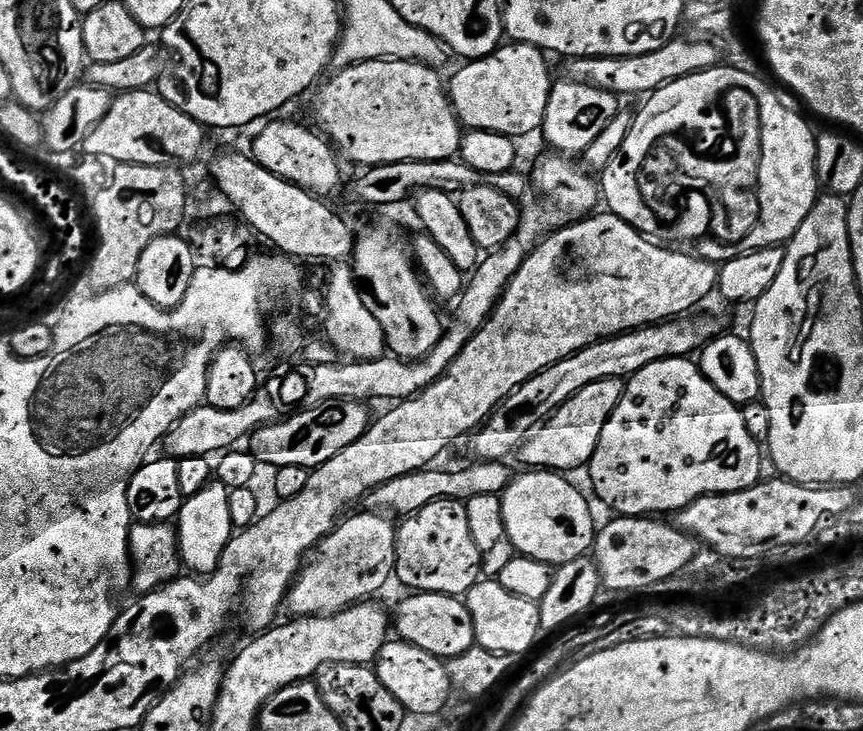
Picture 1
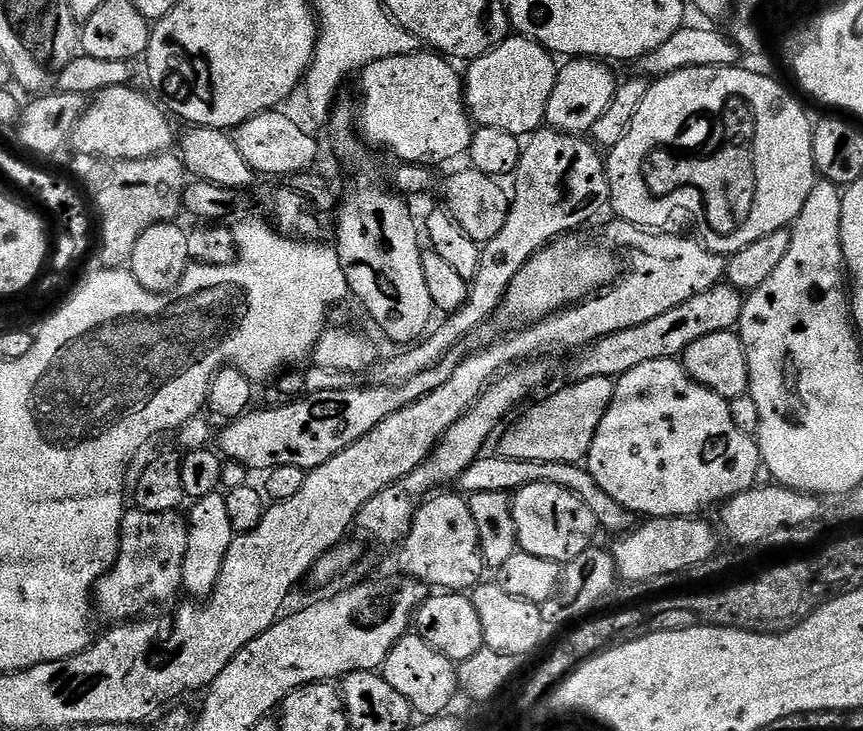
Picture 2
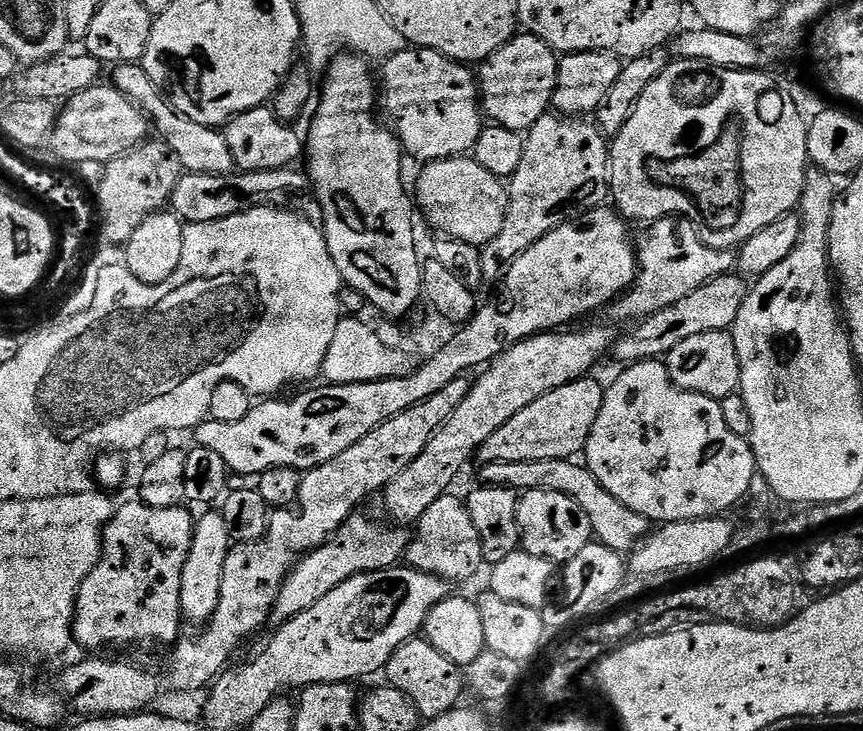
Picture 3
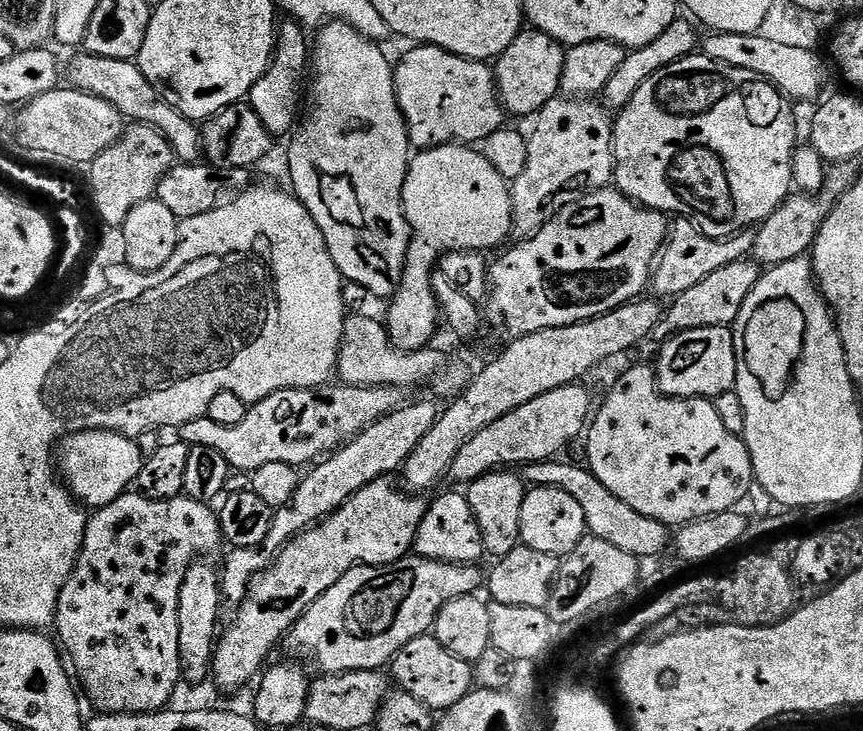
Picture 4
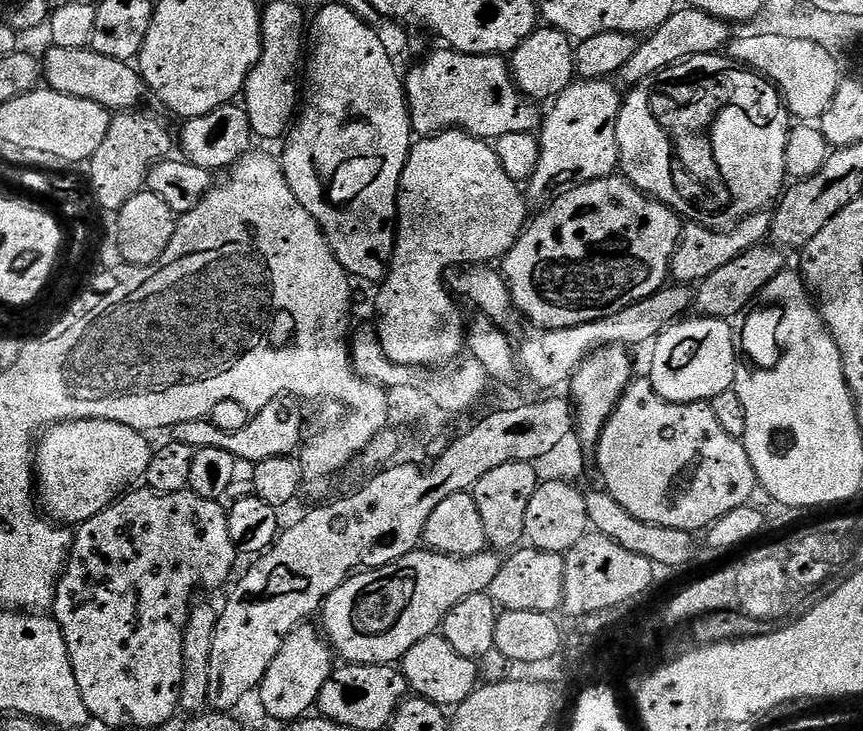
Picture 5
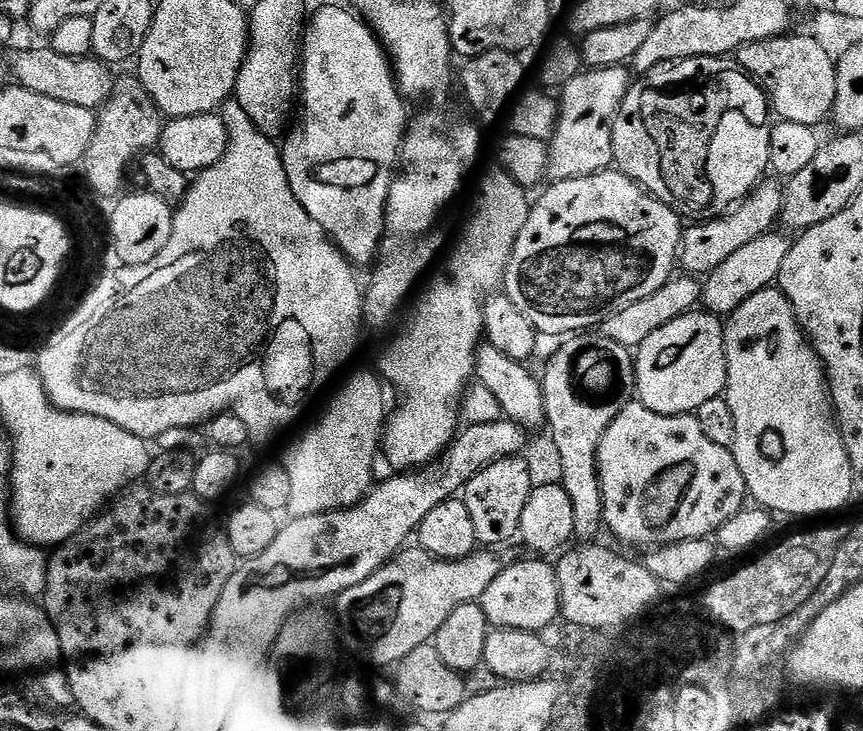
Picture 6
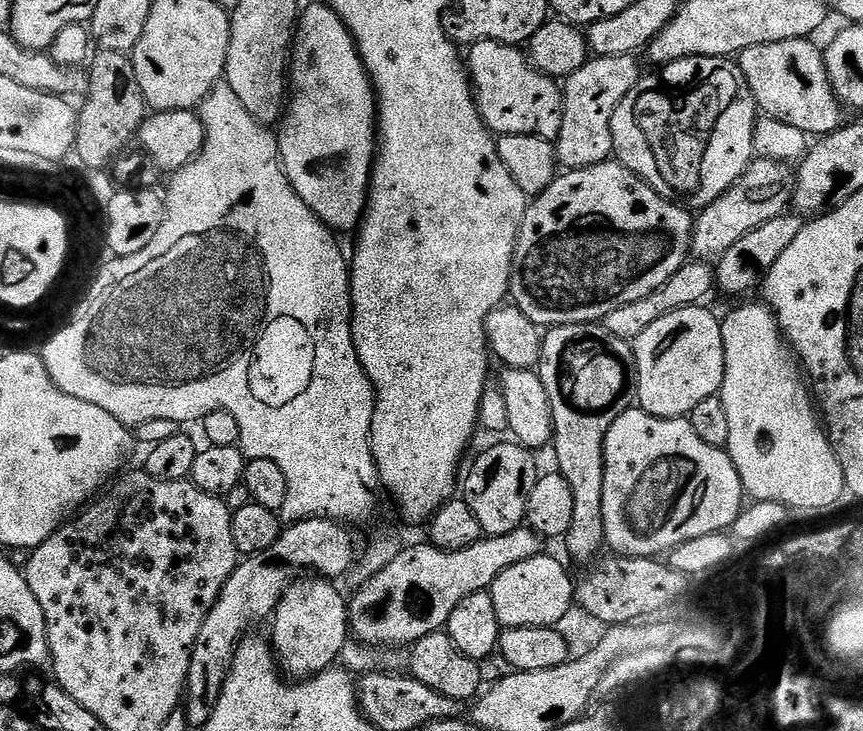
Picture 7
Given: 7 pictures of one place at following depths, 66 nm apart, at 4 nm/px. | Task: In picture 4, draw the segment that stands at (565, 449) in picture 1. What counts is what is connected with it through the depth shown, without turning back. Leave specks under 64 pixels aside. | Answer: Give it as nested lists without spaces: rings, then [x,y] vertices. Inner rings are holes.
[[[583,383],[567,384],[558,390],[550,390],[526,406],[518,406],[506,418],[490,422],[486,430],[480,430],[458,450],[454,465],[454,476],[463,482],[482,478],[487,472],[507,469],[509,466],[541,464],[561,455],[560,451],[571,440],[581,439],[586,425],[594,412],[592,396],[584,389]]]

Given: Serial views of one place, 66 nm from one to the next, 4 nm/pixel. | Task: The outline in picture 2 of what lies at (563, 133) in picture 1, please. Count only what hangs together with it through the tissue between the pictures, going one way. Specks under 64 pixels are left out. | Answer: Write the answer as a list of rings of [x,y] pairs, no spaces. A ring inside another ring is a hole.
[[[572,58],[556,74],[556,85],[550,94],[547,123],[557,132],[569,134],[591,133],[594,122],[606,114],[616,97],[618,79],[607,63],[596,58]]]

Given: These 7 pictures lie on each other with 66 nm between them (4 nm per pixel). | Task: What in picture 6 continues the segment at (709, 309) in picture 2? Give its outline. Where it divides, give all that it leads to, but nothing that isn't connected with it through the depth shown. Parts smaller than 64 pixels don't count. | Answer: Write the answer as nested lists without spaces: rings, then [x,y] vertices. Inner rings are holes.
[[[776,234],[761,236],[749,245],[742,246],[740,250],[730,254],[730,258],[722,262],[722,266],[710,270],[699,281],[699,311],[710,316],[731,317],[732,312],[738,310],[738,306],[742,306],[742,302],[746,302],[750,294],[754,294],[754,290],[762,290],[762,286],[766,286],[771,280],[781,279],[785,275],[789,251],[789,245],[784,245]]]

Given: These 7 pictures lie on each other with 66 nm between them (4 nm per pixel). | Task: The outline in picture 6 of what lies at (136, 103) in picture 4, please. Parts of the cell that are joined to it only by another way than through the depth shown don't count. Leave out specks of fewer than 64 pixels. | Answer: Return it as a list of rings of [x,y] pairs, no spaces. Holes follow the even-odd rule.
[[[51,46],[44,48],[24,48],[6,60],[11,75],[19,87],[34,90],[34,94],[46,94],[60,102],[70,102],[74,106],[82,106],[93,110],[108,99],[108,93],[114,83],[109,65],[97,60],[95,55],[70,57],[58,54]]]

